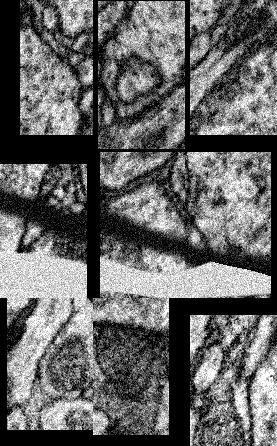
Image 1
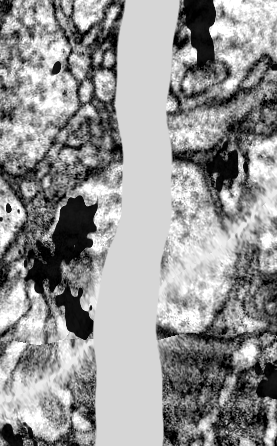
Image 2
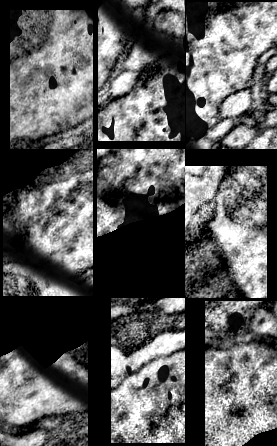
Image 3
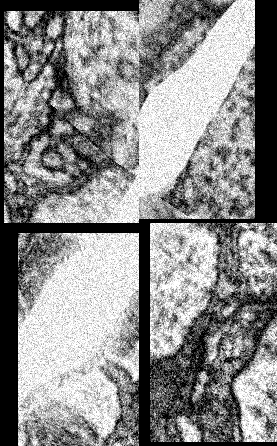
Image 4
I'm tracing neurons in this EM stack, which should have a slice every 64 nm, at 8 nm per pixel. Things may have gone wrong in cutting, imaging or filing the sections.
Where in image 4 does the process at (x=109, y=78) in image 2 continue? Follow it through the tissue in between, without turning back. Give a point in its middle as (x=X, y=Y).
(x=32, y=71)

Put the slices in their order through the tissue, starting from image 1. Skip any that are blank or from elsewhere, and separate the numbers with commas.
1, 2, 3, 4

